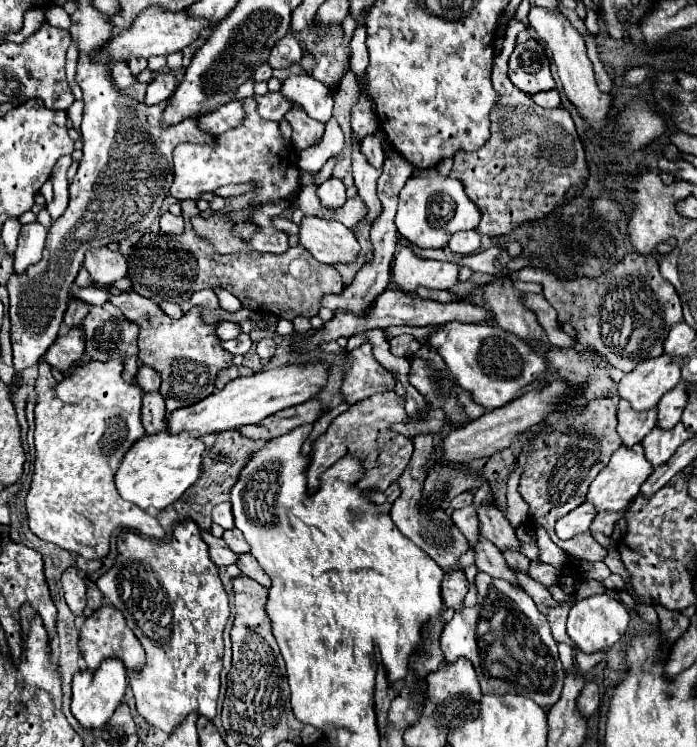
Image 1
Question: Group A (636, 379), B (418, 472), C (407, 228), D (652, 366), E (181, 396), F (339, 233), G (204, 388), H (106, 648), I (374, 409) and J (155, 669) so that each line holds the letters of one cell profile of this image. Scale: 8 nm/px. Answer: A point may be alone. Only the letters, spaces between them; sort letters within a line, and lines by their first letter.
A D
B
C
E G
F
H
I
J

